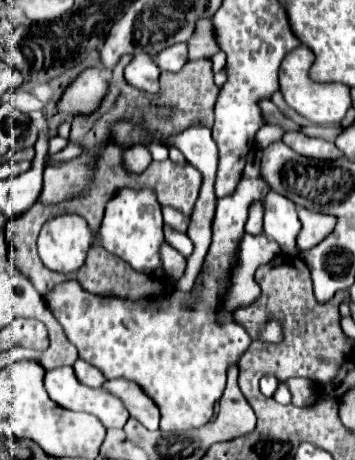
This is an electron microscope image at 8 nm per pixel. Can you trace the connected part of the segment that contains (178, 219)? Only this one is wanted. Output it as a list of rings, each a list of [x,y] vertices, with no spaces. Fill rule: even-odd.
[[[164,207],[162,213],[164,213],[164,225],[168,225],[172,231],[186,233],[188,223],[190,223],[188,217],[184,217],[180,211],[176,211],[176,209],[168,209],[168,207]]]

